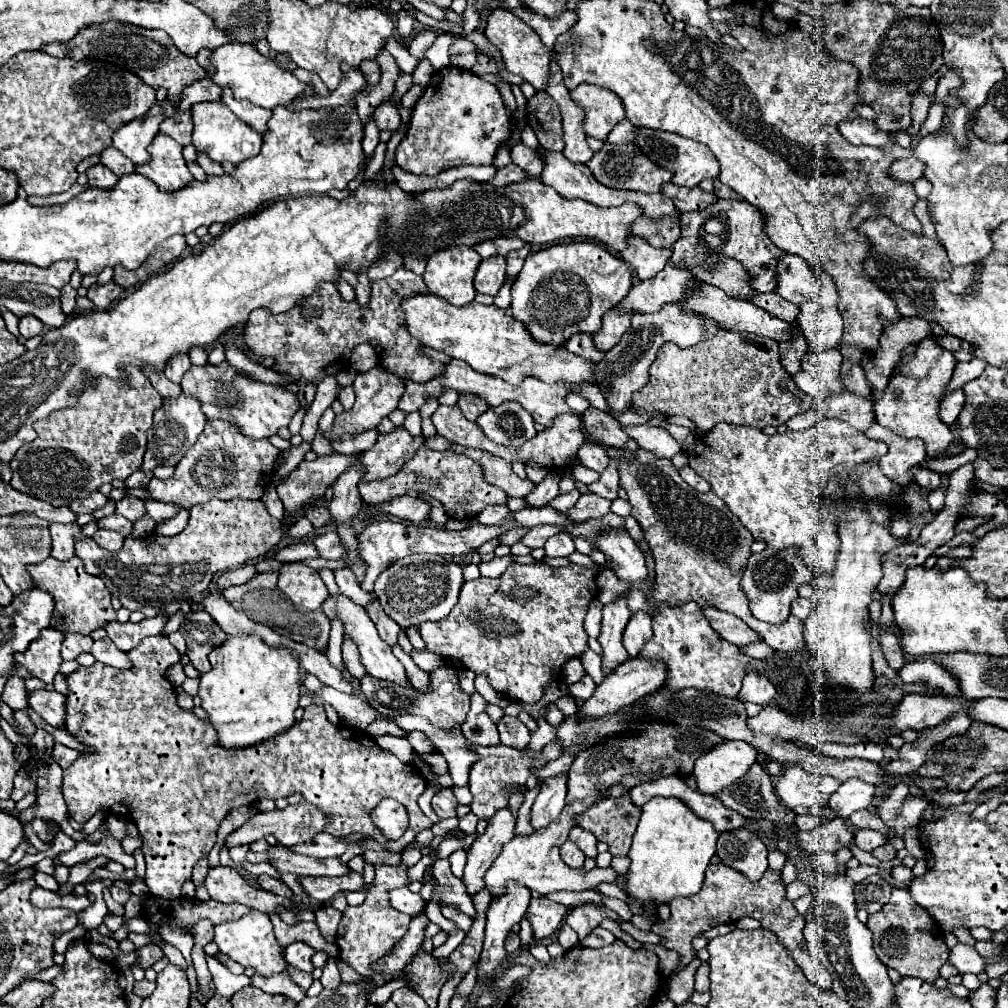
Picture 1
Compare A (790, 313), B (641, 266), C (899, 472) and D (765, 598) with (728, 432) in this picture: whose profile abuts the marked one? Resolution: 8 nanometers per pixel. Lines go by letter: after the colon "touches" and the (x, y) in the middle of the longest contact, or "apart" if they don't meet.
A: apart
B: apart
C: touches (881, 441)
D: touches (798, 552)

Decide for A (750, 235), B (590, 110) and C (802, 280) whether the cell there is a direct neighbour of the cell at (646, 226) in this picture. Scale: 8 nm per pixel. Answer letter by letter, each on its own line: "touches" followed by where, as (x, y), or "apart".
A: touches (679, 236)
B: apart
C: apart

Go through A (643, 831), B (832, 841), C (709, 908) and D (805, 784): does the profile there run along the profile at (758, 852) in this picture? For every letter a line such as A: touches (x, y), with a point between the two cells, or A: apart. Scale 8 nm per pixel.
A: touches (716, 843)
B: apart
C: touches (743, 873)
D: apart

